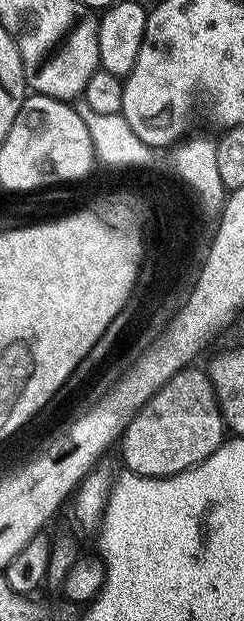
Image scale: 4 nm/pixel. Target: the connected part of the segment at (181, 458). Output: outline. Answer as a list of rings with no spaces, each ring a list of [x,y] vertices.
[[[188,368],[177,372],[173,380],[162,386],[155,395],[137,411],[131,423],[127,425],[119,442],[124,466],[130,473],[145,475],[146,478],[164,478],[189,470],[224,442],[227,426],[219,398],[215,395],[215,385],[211,383],[210,373],[206,369]]]

